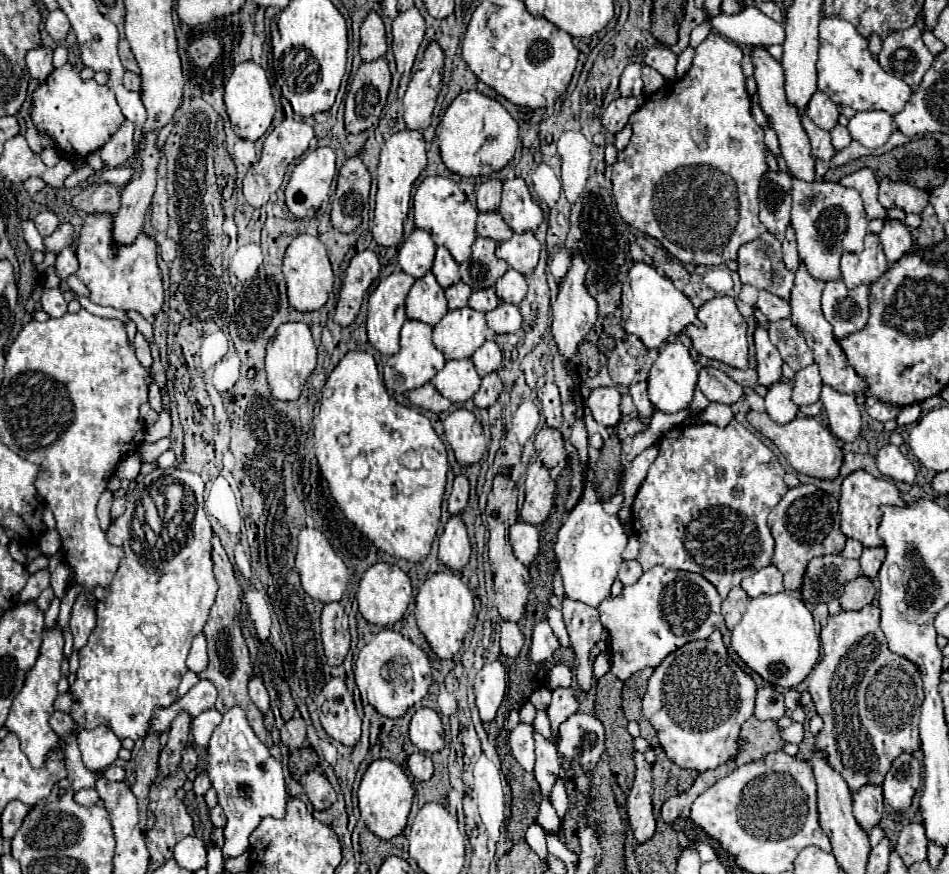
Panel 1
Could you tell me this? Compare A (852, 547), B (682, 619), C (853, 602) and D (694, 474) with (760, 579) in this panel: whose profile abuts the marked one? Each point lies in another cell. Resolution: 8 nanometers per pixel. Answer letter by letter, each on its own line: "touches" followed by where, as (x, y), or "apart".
A: apart
B: apart
C: apart
D: touches (755, 572)

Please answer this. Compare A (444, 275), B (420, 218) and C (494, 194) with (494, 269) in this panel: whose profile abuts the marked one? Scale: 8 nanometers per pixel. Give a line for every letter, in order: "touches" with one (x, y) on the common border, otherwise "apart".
A: touches (459, 272)
B: touches (470, 252)
C: apart

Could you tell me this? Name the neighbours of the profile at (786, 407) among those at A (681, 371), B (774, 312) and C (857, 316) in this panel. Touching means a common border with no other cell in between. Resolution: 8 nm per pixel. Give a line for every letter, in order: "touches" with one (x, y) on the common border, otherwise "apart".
A: apart
B: apart
C: apart

